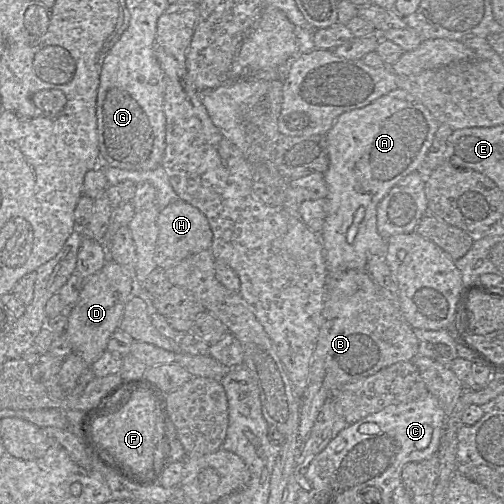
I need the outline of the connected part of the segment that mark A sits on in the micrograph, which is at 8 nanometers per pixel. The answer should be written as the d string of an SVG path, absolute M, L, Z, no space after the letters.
M396 88L370 104L340 114L326 134L329 166L323 173L327 185L327 212L319 232L330 288L351 294L361 284L369 257L385 257L387 239L377 230L377 205L389 190L411 172L422 170L426 154L440 123L412 94Z

